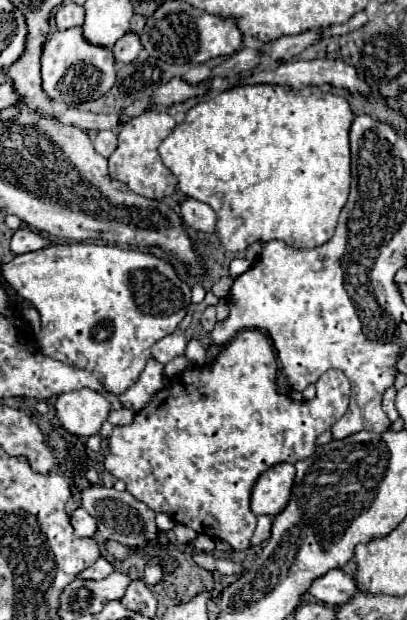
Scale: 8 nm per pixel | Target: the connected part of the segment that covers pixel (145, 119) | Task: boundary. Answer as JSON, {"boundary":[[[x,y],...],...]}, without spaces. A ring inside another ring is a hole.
{"boundary":[[[150,110],[126,122],[118,132],[118,148],[108,158],[112,178],[124,182],[132,192],[144,198],[162,200],[170,196],[176,190],[176,176],[164,166],[158,146],[164,142],[164,138],[170,136],[174,126],[176,126],[174,118],[168,112],[160,112],[160,110]]]}

